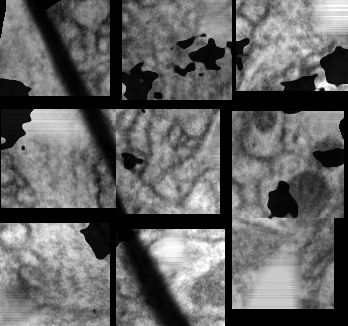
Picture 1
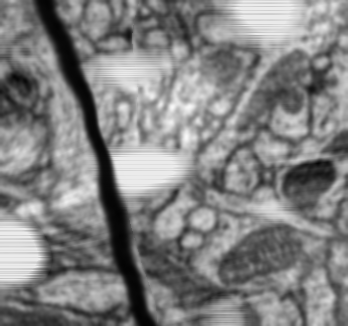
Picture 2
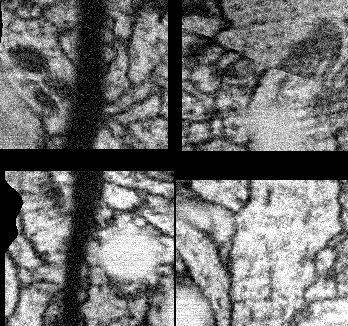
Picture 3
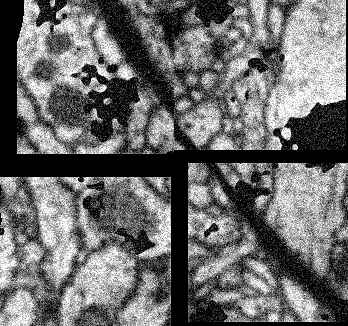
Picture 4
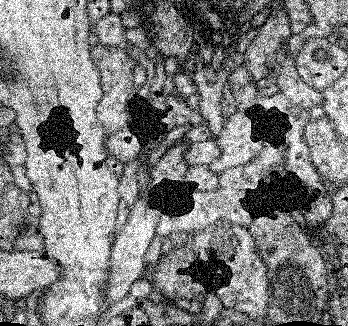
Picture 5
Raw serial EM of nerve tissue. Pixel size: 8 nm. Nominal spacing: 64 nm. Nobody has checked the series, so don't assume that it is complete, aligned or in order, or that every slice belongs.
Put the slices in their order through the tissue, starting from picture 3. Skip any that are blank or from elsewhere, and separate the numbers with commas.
3, 5, 4, 1, 2

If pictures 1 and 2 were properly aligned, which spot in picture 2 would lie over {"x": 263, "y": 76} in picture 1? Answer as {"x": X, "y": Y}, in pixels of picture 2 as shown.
{"x": 275, "y": 79}

